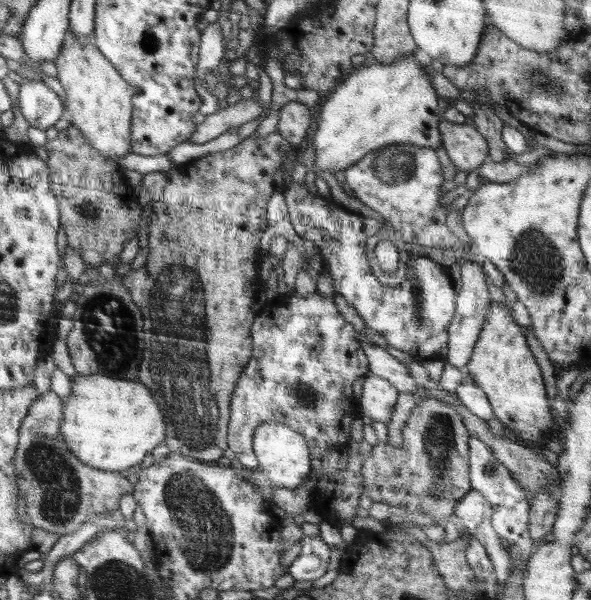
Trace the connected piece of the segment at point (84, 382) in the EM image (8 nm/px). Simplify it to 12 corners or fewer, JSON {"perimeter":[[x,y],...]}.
{"perimeter":[[76,375],[61,430],[84,464],[120,472],[165,441],[143,383]]}

